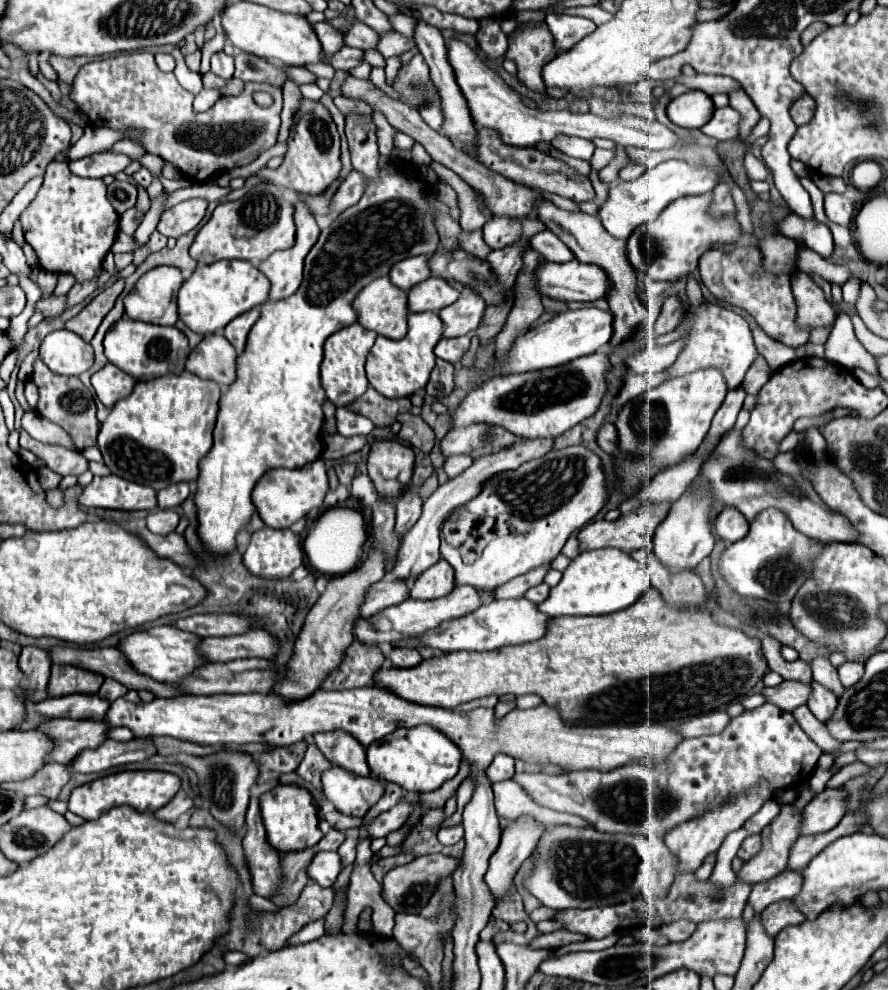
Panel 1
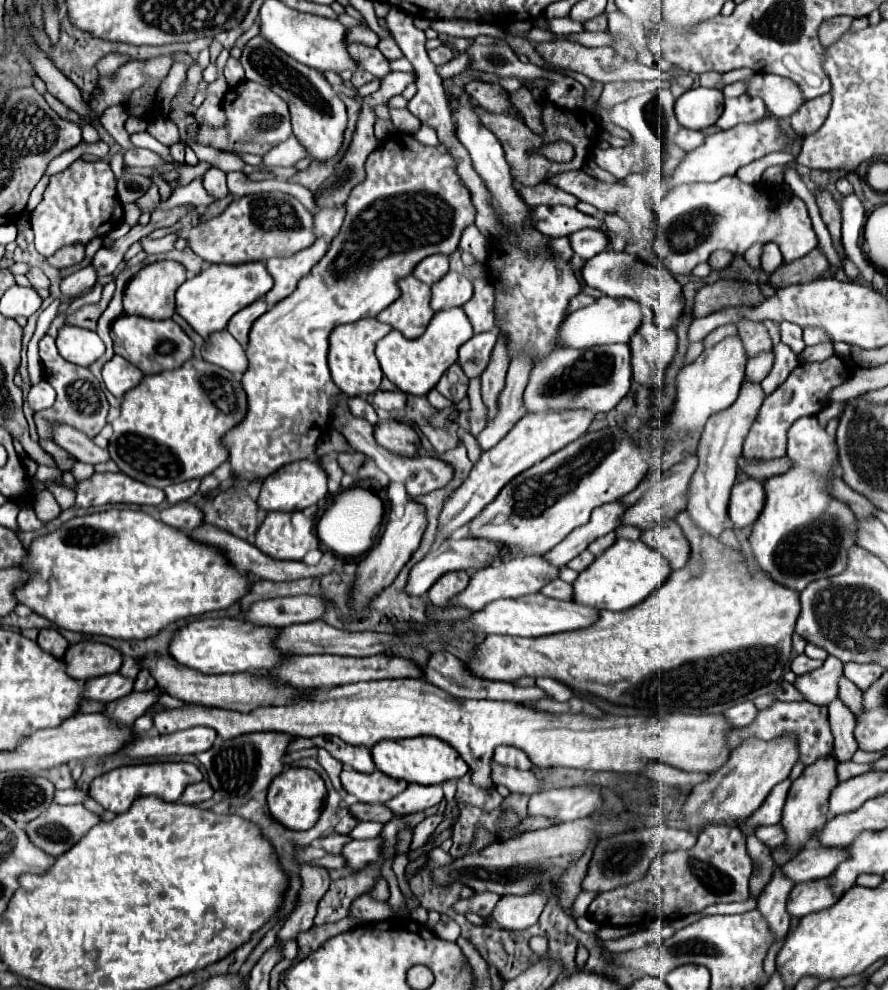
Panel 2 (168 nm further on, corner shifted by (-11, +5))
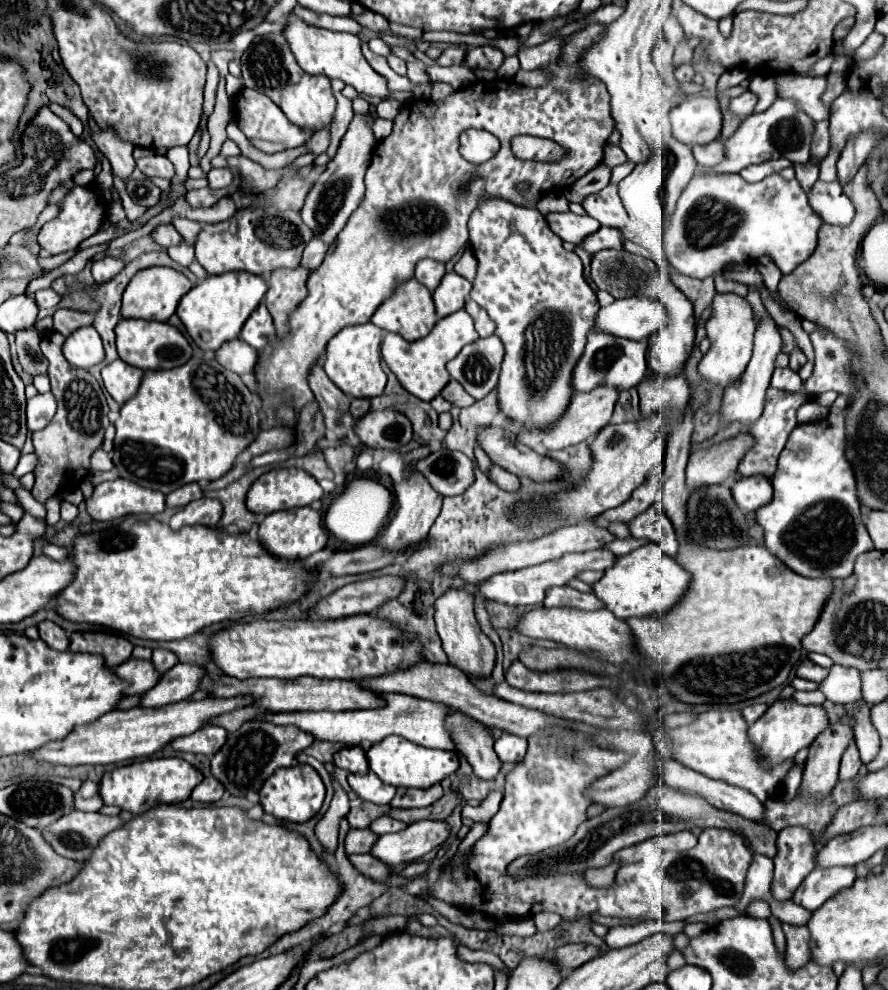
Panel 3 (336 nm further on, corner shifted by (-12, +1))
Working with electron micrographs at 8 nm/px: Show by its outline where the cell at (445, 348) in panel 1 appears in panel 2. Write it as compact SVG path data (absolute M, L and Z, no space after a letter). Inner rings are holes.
M491 331L491 333L473 335L467 343L463 343L459 347L457 363L461 365L463 373L469 379L481 377L481 373L487 369L489 359L491 359L491 351L495 347L495 341L497 341L497 331Z

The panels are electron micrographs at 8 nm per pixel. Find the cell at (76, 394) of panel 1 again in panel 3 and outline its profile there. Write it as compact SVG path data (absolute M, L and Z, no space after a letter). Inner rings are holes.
M46 331L40 343L44 357L48 359L48 377L52 393L56 395L58 411L46 429L34 431L34 453L40 465L34 469L36 483L32 487L32 497L40 503L66 489L68 485L80 483L90 473L90 455L102 445L108 421L108 403L100 383L84 369L74 369L62 355L64 337L56 331Z

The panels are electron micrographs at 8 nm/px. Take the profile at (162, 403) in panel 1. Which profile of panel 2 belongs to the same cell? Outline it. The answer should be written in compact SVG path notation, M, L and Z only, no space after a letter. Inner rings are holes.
M191 357L187 359L181 367L177 369L171 369L171 371L161 371L157 375L145 375L141 379L141 383L137 387L133 387L131 391L125 393L123 397L123 403L121 403L121 413L119 417L111 423L113 425L113 435L109 439L109 455L111 459L117 463L119 471L141 481L141 483L147 483L147 485L153 485L153 487L159 487L159 489L165 489L167 485L173 485L173 483L181 483L181 481L189 481L189 479L201 479L205 475L211 475L223 461L227 461L227 447L223 445L223 437L229 429L233 429L237 423L241 423L241 419L245 419L247 415L247 395L245 395L245 389L241 387L241 383L227 371L227 369L221 369L221 367L215 367L213 363L207 363L203 359L197 359L197 357Z

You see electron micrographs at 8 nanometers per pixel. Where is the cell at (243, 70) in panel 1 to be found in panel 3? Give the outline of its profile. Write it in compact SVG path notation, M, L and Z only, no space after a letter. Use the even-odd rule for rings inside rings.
M282 33L262 35L252 41L250 49L242 55L242 79L246 87L268 95L300 129L318 133L322 129L328 129L334 119L336 97L332 93L330 79L324 75L308 75L306 71L302 71Z

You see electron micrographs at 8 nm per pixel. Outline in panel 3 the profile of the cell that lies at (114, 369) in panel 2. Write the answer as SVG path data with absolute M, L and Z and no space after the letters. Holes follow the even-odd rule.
M116 359L102 369L104 387L118 405L124 405L138 391L142 375L144 375L142 369L132 367L122 359Z

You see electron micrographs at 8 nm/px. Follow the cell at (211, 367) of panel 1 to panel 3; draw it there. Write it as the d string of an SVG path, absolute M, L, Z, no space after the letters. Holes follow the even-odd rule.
M232 339L216 351L216 361L222 367L228 367L230 371L238 373L250 391L256 392L257 383L254 373L256 361L258 361L256 349L248 347L248 343L244 343L242 339Z

